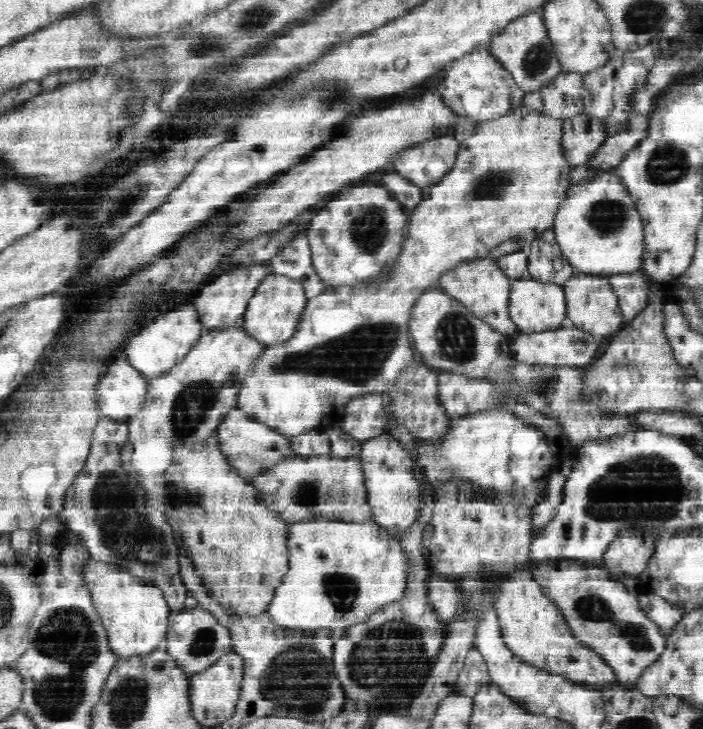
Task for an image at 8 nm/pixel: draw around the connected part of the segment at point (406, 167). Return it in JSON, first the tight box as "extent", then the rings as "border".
{"extent":[394,136,460,187],"border":[[[454,136],[420,143],[398,154],[394,168],[398,174],[418,187],[436,185],[455,165],[460,143]]]}

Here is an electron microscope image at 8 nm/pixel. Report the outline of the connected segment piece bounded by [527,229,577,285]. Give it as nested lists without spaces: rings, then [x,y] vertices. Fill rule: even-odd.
[[[548,229],[542,237],[538,237],[530,245],[527,276],[540,278],[544,282],[558,282],[563,285],[577,272],[576,268],[563,255],[553,229]]]

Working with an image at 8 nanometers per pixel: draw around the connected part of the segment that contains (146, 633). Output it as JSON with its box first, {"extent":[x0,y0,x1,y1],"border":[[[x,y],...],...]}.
{"extent":[86,560,173,656],"border":[[[94,560],[88,564],[86,573],[96,610],[100,611],[111,647],[116,654],[119,656],[146,654],[163,645],[173,611],[160,587],[140,580],[126,569],[108,563],[97,563]]]}

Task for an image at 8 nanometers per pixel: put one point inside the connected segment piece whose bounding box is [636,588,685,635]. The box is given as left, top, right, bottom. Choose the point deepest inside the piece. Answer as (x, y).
(659, 609)

